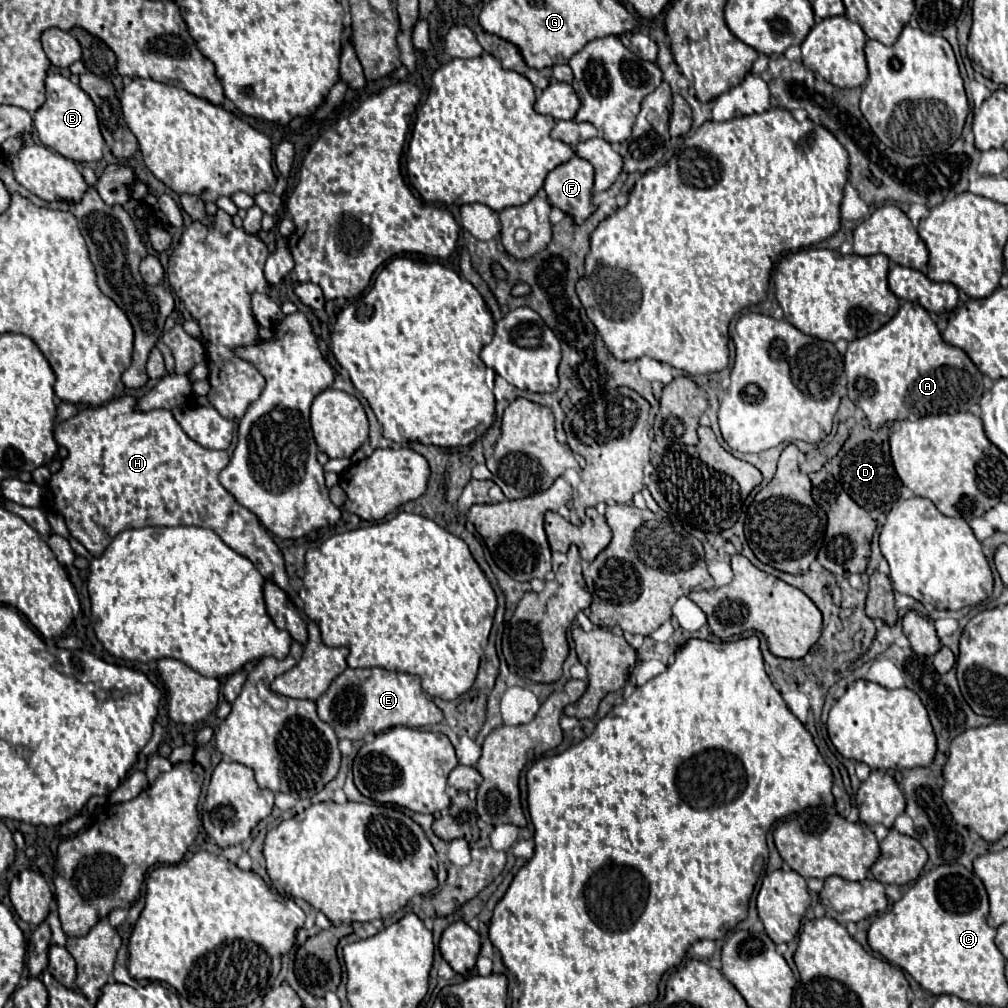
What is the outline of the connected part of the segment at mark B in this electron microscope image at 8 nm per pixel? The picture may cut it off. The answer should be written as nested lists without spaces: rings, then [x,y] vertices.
[[[54,72],[46,78],[46,102],[34,114],[34,128],[48,148],[56,150],[58,154],[74,160],[74,162],[96,162],[102,158],[104,138],[98,128],[96,108],[90,96],[70,78],[60,72]]]

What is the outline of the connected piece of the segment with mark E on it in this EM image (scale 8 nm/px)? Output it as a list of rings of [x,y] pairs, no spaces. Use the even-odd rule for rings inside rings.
[[[346,668],[330,688],[316,700],[318,716],[328,722],[338,738],[362,740],[366,734],[378,734],[390,726],[422,728],[442,720],[442,712],[432,698],[420,688],[420,680],[414,674],[390,672],[382,668]]]

